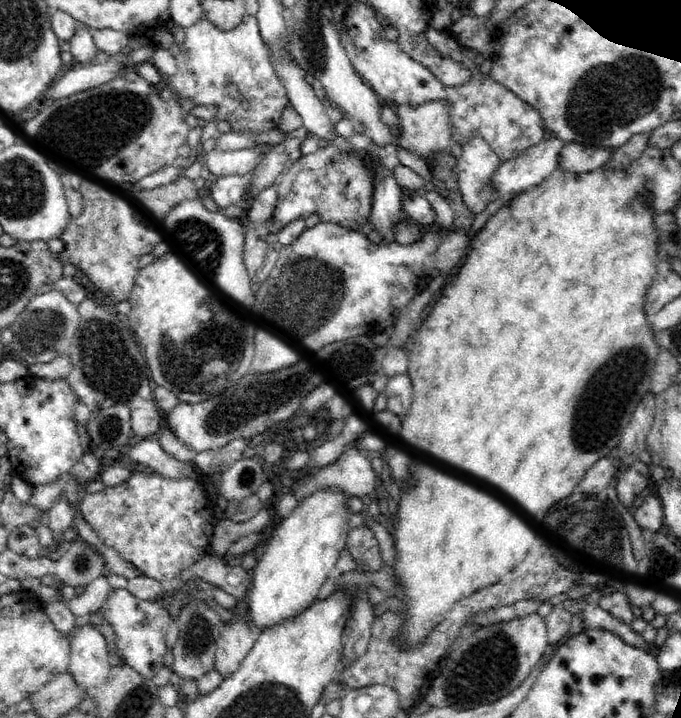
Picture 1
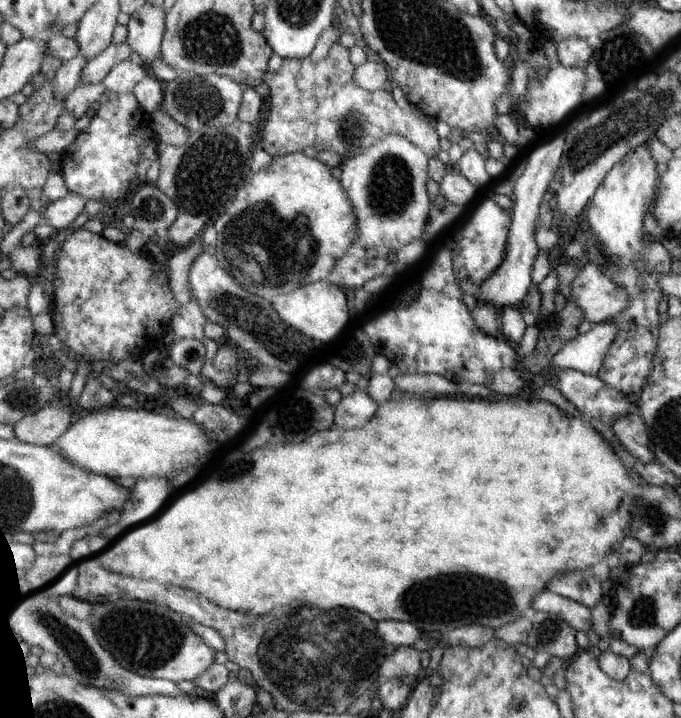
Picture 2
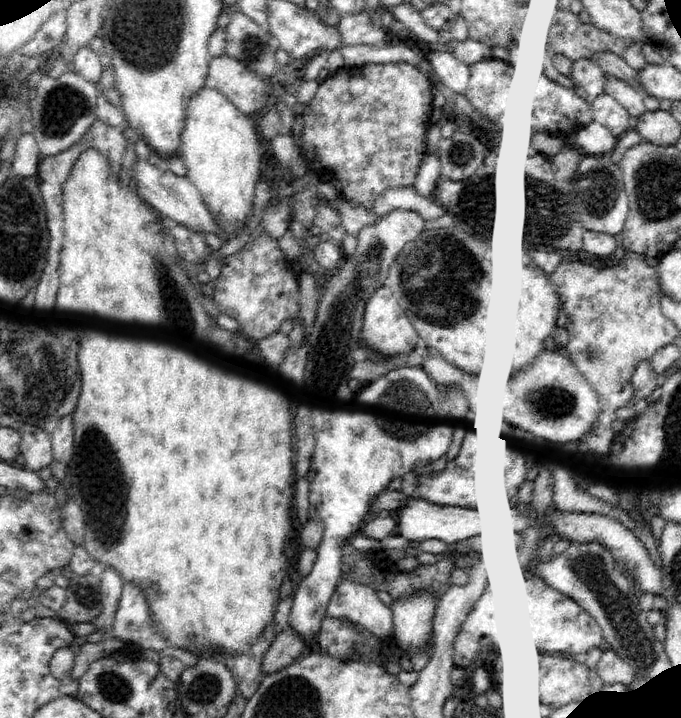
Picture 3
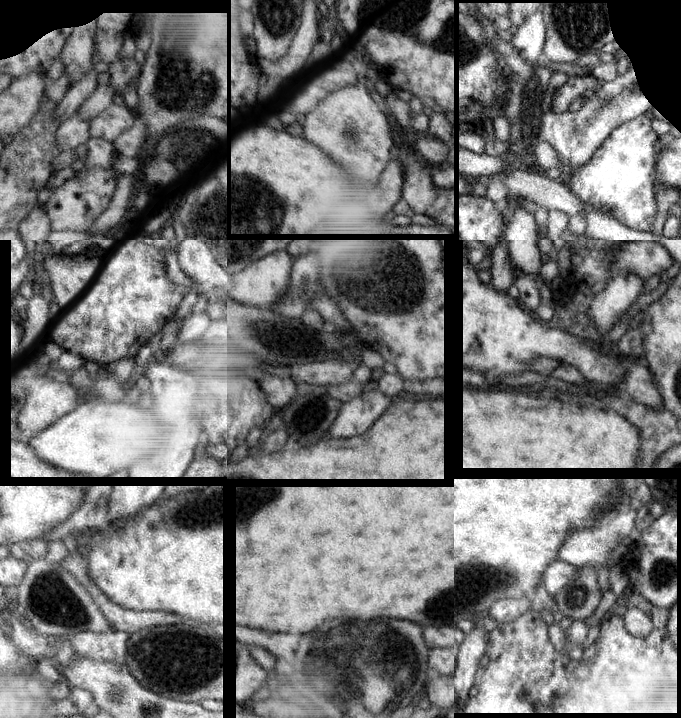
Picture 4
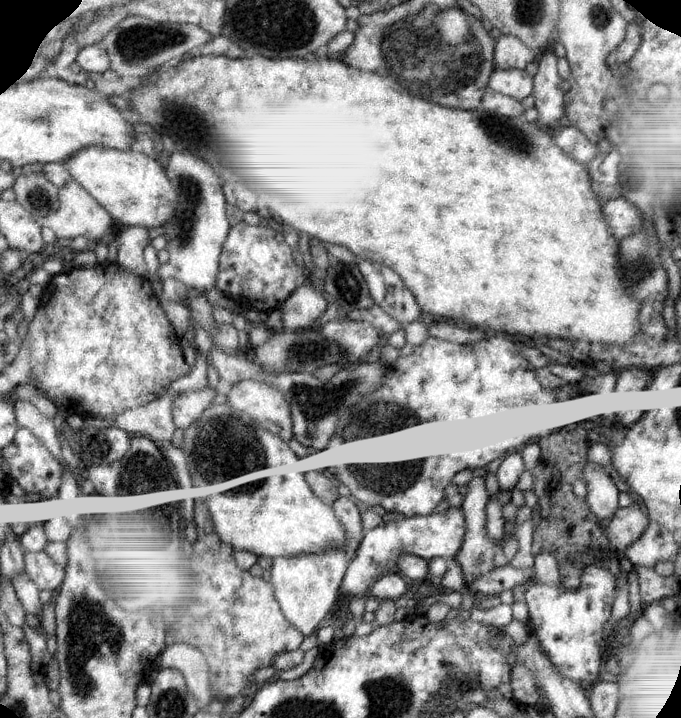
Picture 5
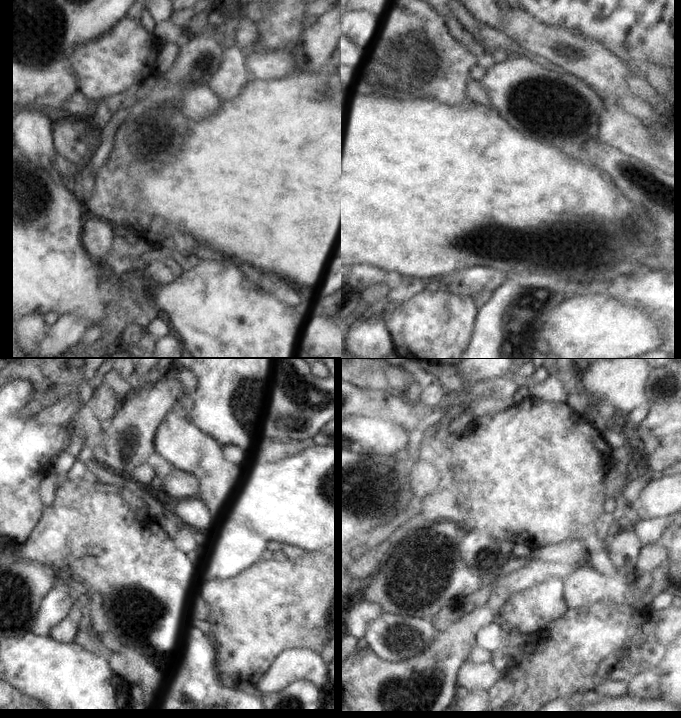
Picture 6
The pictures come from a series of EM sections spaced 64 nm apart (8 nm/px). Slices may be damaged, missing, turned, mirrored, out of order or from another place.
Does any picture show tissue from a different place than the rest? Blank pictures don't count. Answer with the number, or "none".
none

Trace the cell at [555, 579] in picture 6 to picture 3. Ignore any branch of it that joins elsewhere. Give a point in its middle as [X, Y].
[496, 90]

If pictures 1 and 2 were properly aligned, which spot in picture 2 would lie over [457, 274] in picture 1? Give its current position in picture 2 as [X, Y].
[479, 399]

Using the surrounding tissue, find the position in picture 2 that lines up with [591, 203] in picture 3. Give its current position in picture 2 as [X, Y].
[212, 109]

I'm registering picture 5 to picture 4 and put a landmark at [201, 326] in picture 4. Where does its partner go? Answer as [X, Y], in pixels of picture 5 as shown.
[201, 334]

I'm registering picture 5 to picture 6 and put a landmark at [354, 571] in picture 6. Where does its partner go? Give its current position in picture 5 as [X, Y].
[201, 544]

